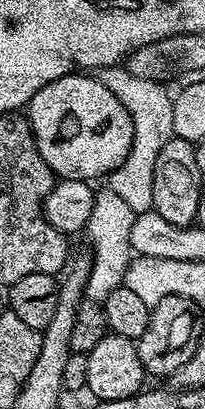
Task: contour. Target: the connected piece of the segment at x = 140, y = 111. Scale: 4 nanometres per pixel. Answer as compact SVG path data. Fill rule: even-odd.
M115 65L113 67L93 67L91 69L88 69L87 74L89 76L93 77L95 82L100 82L101 86L105 86L105 88L107 90L109 90L109 92L111 94L113 94L115 99L117 99L117 101L119 103L121 103L124 110L126 110L126 112L130 115L130 120L131 120L131 124L132 124L130 151L128 152L126 159L124 159L122 161L122 163L120 163L118 165L118 167L116 167L115 169L112 169L111 172L108 173L108 176L107 176L108 189L111 189L111 191L113 193L117 194L117 196L128 199L126 209L129 212L132 211L131 213L133 213L133 214L138 214L140 212L148 212L152 209L150 198L152 196L153 167L155 167L155 165L156 165L157 155L160 154L161 147L165 146L165 142L171 140L171 137L174 135L174 132L172 130L172 124L173 124L173 108L172 108L173 98L172 98L172 95L170 94L170 91L167 92L164 89L166 87L160 81L151 80L151 79L137 78L136 75L129 74L124 67L121 67L121 66L118 66L118 65Z

